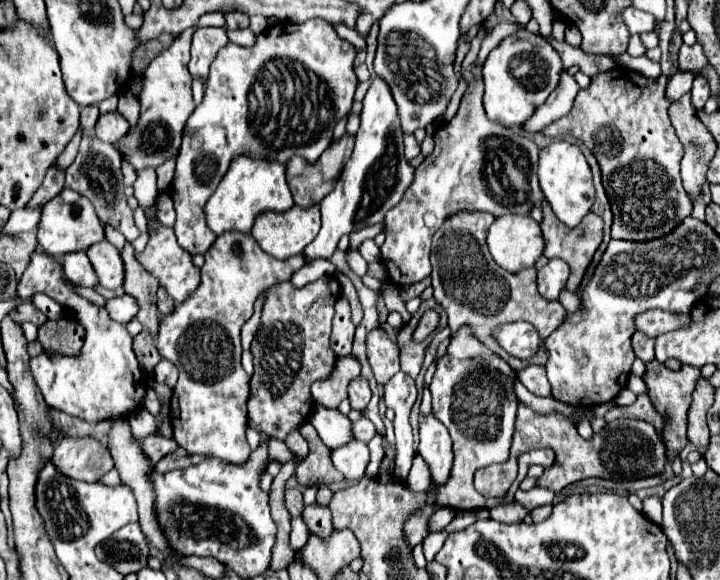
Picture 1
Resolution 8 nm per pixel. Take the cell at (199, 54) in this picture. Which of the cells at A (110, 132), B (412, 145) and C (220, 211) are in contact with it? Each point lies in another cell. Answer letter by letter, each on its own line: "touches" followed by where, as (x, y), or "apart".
A: apart
B: apart
C: apart

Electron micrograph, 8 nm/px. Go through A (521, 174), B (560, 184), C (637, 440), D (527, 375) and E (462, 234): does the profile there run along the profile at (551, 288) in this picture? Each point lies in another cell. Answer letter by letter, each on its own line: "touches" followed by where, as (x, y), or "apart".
A: apart
B: apart
C: apart
D: apart
E: touches (539, 291)

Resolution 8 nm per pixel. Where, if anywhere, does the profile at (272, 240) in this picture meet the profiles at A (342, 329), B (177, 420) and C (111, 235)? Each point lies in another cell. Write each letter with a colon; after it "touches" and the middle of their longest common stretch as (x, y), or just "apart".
A: apart
B: touches (270, 254)
C: apart

